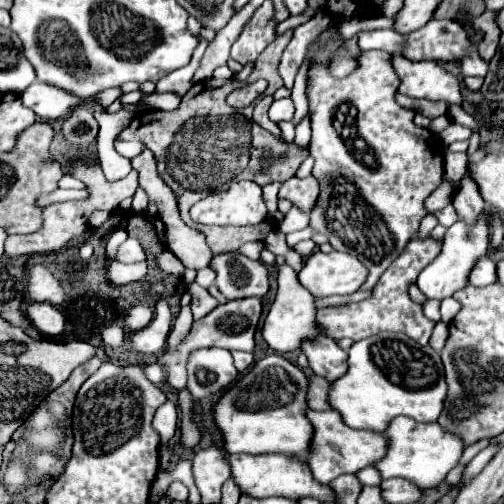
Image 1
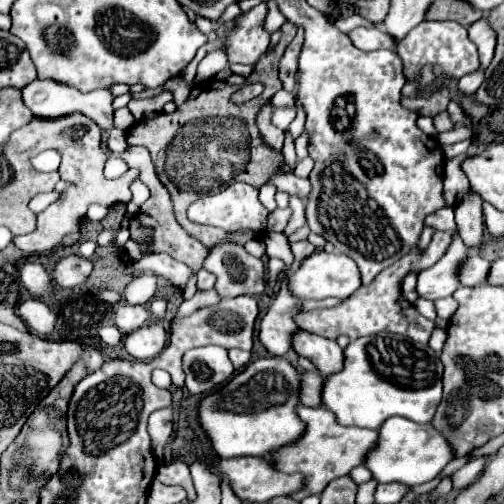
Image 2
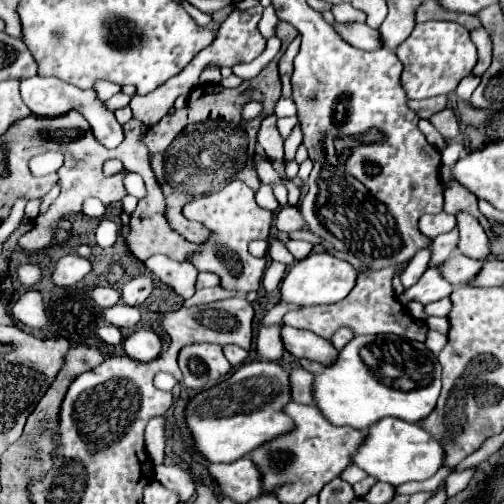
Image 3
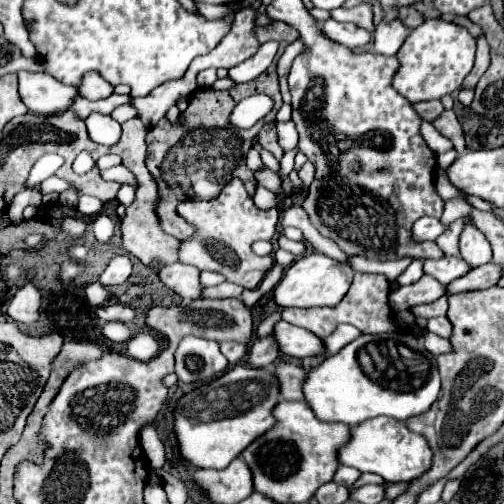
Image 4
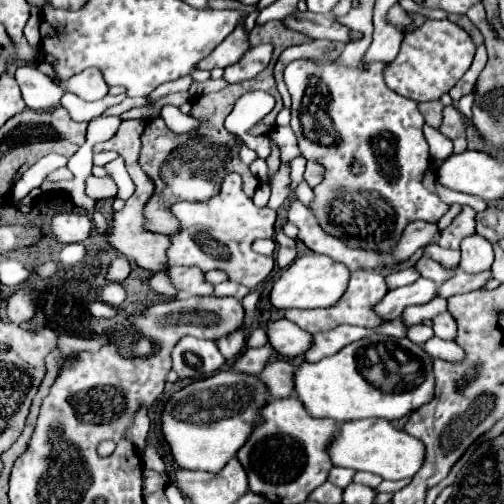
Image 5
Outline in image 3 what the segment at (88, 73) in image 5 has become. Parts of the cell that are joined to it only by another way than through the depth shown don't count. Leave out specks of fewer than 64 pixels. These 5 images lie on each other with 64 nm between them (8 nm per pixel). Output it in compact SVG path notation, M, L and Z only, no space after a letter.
M98 80L96 84L94 84L94 88L92 88L94 92L96 92L96 96L100 98L100 100L108 100L110 96L114 96L116 92L120 92L120 86L116 86L116 84L112 84L112 82L104 82L104 80Z

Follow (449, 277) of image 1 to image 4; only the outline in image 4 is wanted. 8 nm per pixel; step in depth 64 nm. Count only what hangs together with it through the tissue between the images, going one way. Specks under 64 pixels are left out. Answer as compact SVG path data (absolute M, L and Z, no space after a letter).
M424 274L418 282L392 290L388 296L388 306L394 314L398 314L398 312L408 310L418 304L430 304L430 302L438 300L442 294L444 294L444 286L438 280L434 280L432 276Z

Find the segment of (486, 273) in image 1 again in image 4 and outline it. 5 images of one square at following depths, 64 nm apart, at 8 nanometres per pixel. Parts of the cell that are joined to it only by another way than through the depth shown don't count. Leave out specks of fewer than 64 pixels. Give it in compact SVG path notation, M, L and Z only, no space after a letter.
M444 258L444 260L424 260L424 274L434 276L440 280L440 284L448 284L462 274L466 274L470 268L462 258Z

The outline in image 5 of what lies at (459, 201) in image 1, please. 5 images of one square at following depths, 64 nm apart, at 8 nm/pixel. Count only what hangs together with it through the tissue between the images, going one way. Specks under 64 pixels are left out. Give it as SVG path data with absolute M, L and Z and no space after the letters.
M474 234L470 238L462 240L462 260L460 260L460 270L474 274L474 272L488 272L494 262L494 248L492 244L482 238L480 234Z

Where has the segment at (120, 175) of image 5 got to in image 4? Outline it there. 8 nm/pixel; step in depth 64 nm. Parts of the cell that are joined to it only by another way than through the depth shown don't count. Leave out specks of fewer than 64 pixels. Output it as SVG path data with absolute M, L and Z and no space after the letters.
M122 184L121 188L118 191L116 199L123 203L125 207L130 206L135 198L135 187L128 184Z

